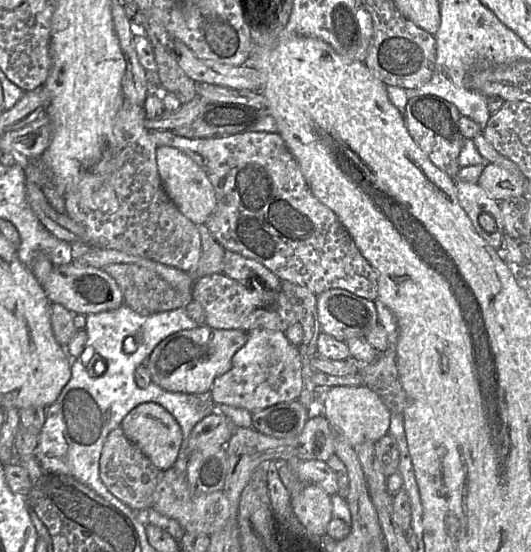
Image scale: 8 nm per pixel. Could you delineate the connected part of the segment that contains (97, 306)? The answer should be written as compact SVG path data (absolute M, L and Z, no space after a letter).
M73 262L53 266L42 287L51 303L58 303L72 313L96 314L115 310L124 304L123 295L117 282L105 270L79 266Z

